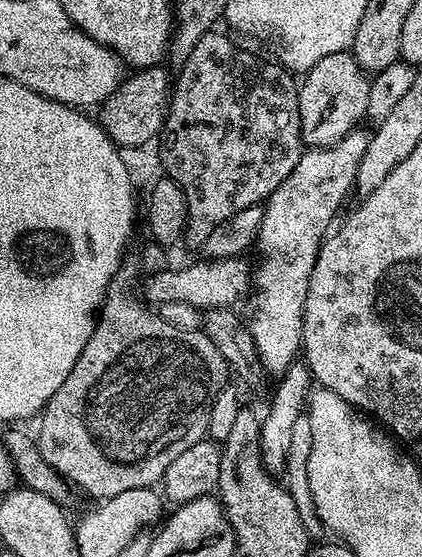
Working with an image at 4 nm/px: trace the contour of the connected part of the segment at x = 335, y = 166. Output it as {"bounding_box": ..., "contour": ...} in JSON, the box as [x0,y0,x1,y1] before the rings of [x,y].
{"bounding_box":[246,129,369,376],"contour":[[[353,129],[349,135],[342,137],[342,141],[329,147],[305,150],[298,165],[294,165],[290,177],[286,177],[286,181],[282,181],[282,185],[278,185],[278,189],[274,189],[274,193],[263,204],[264,216],[261,219],[258,248],[260,247],[261,253],[264,254],[264,260],[261,261],[260,268],[257,271],[255,268],[254,271],[254,290],[247,300],[249,303],[246,326],[254,339],[261,365],[269,376],[283,375],[301,352],[304,341],[304,298],[306,289],[310,289],[310,273],[314,269],[314,261],[320,252],[321,243],[337,222],[336,214],[339,213],[344,198],[353,194],[358,165],[362,161],[362,153],[366,153],[369,132],[360,130]]]}

